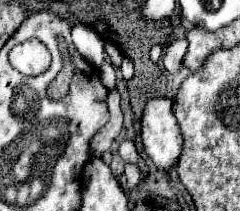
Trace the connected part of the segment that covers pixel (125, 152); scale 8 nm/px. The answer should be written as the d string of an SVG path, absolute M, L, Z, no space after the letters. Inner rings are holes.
M122 141L120 147L118 147L118 153L124 161L128 163L138 163L138 153L136 153L136 147L132 141Z

